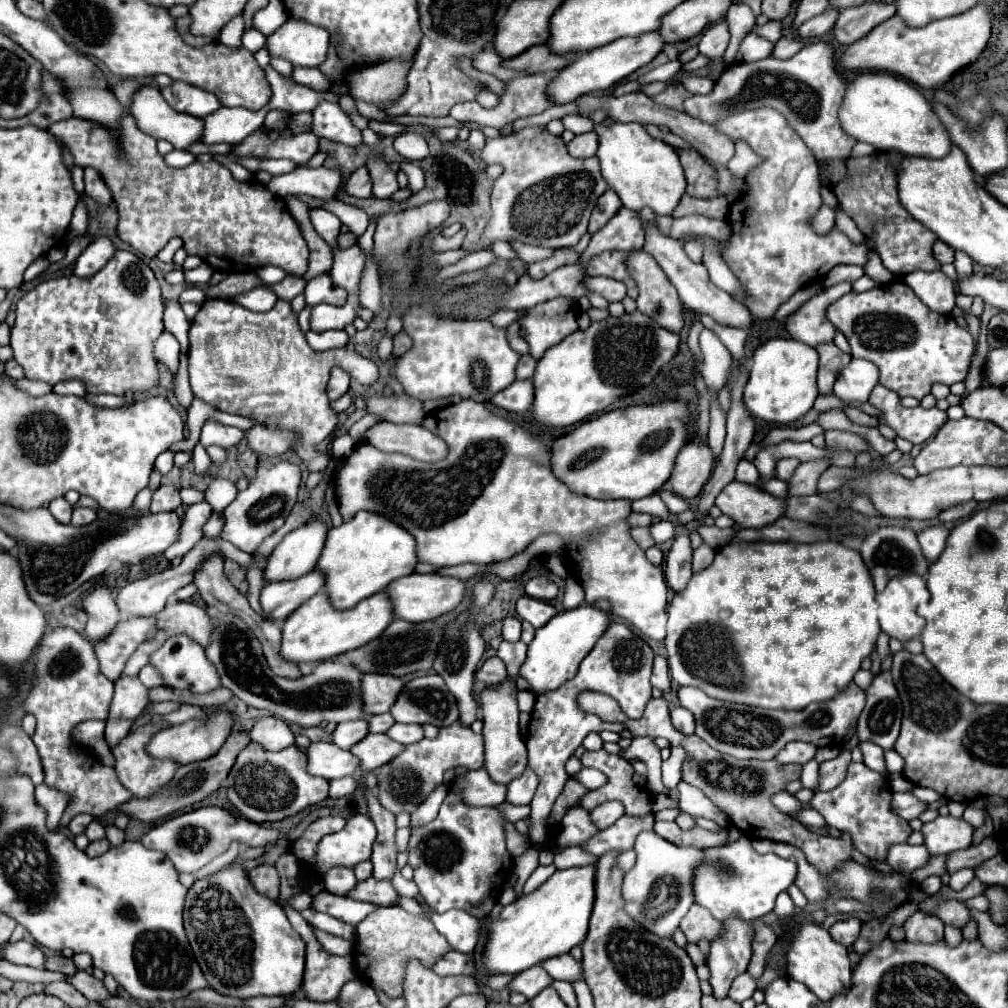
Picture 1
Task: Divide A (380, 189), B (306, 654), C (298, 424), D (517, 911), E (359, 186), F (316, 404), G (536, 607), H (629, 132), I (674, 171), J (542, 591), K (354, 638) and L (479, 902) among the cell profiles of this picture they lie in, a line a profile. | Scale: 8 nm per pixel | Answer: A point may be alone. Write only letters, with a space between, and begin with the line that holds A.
A
B K
C F
D
E
G
H I
J
L

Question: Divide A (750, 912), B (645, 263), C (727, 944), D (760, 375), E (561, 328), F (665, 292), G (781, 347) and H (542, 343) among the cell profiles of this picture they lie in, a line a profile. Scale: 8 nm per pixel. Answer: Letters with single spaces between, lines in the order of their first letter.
A
B F
C
D G
E H

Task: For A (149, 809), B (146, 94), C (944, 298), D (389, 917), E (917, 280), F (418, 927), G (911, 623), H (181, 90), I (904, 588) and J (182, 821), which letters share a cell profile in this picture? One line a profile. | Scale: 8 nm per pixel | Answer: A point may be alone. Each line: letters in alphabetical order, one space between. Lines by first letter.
A
B
C E
D F
G I
H
J

